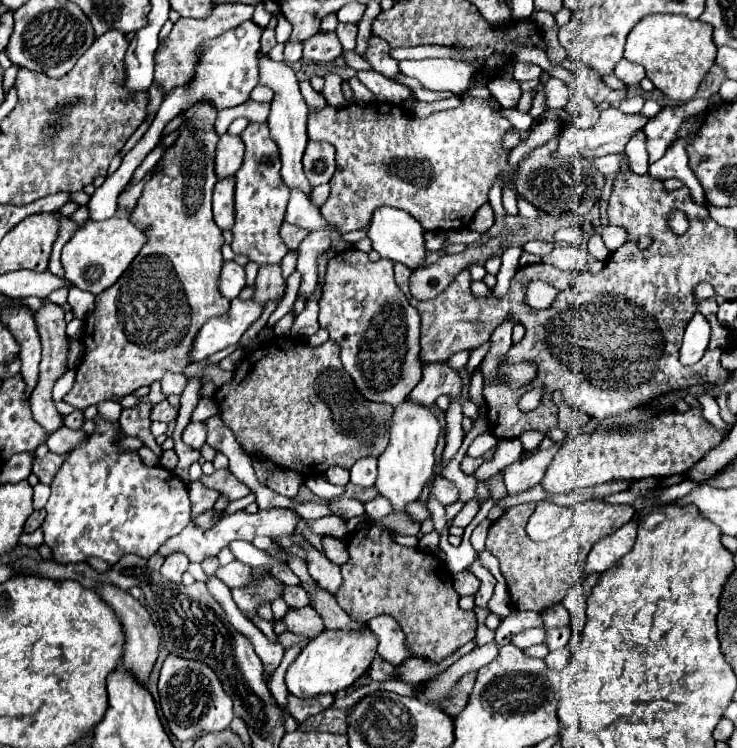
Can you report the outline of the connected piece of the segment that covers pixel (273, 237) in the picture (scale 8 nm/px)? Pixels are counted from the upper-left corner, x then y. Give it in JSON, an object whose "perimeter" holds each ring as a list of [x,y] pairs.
{"perimeter":[[[250,122],[240,134],[246,144],[244,164],[236,172],[236,224],[232,228],[234,254],[244,254],[256,264],[278,264],[288,252],[286,244],[280,238],[280,226],[284,220],[286,204],[290,190],[282,184],[280,178],[280,152],[276,142],[270,138],[268,124]]]}

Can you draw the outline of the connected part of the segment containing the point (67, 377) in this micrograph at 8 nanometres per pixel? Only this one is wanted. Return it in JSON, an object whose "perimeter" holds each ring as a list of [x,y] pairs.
{"perimeter":[[[67,371],[55,383],[52,391],[54,401],[62,401],[63,397],[71,390],[76,378],[76,371]]]}

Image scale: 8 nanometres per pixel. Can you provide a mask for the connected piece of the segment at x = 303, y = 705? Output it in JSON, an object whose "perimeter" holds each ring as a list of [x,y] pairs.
{"perimeter":[[[324,694],[324,696],[316,696],[312,700],[300,700],[296,696],[288,696],[288,710],[292,714],[294,720],[298,720],[298,724],[302,724],[308,716],[314,716],[314,714],[320,714],[322,710],[330,708],[334,702],[334,696],[332,694]]]}

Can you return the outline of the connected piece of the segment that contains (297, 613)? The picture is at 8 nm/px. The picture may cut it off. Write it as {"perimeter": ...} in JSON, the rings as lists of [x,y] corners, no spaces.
{"perimeter":[[[304,606],[300,610],[288,610],[282,622],[288,626],[290,632],[304,638],[316,638],[324,630],[324,622],[320,614],[310,606]]]}

